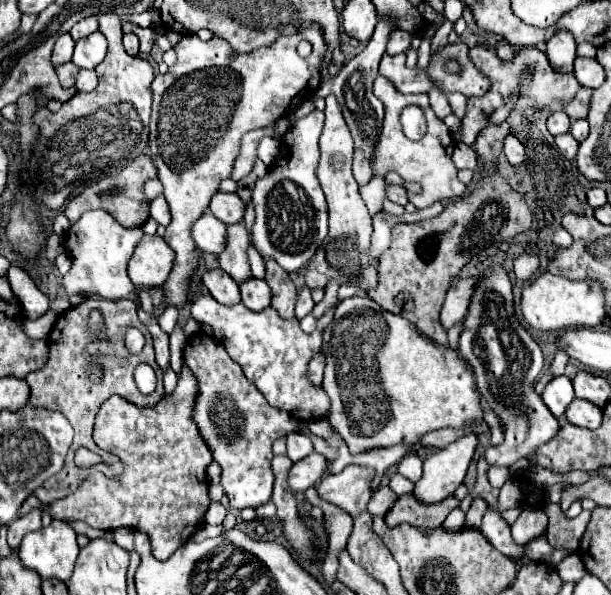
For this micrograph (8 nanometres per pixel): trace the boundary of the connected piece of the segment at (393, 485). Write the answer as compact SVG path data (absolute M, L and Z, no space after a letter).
M393 474L391 480L389 480L389 488L397 494L397 496L403 496L403 494L411 494L413 492L413 482L409 482L407 478L403 478L401 474Z

